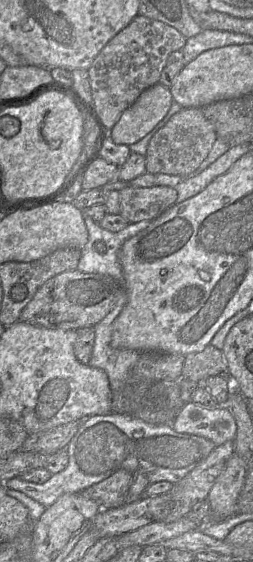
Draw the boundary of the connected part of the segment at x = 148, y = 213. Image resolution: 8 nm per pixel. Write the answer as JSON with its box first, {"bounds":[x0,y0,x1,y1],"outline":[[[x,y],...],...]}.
{"bounds":[119,184,176,224],"outline":[[[127,184],[119,191],[120,215],[128,224],[153,221],[176,204],[175,188],[153,186],[133,187]]]}

